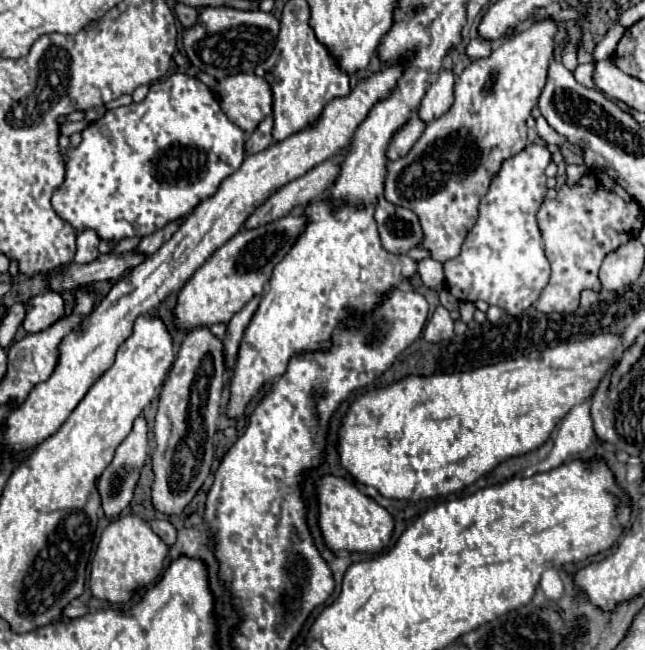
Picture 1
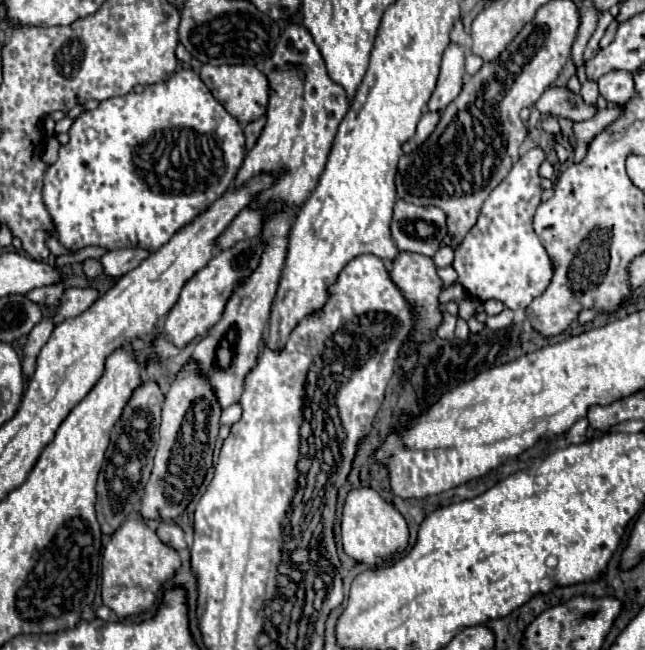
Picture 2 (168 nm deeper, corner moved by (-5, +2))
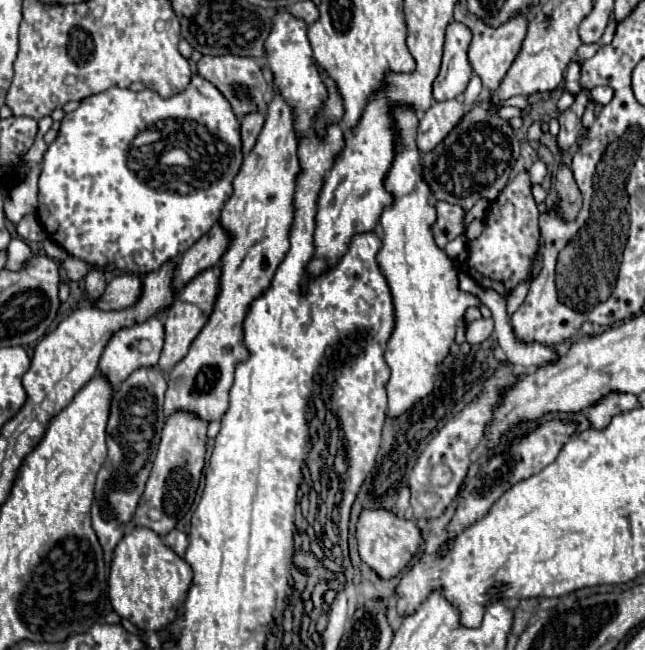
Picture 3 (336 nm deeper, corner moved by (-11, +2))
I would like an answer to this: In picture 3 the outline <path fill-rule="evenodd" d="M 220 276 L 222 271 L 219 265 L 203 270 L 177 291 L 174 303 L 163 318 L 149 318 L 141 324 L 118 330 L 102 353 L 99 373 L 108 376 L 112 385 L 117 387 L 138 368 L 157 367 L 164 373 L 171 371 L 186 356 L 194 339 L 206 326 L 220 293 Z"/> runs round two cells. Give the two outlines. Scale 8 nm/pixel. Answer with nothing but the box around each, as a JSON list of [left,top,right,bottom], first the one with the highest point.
[[158,266,222,373],[99,316,165,387]]

